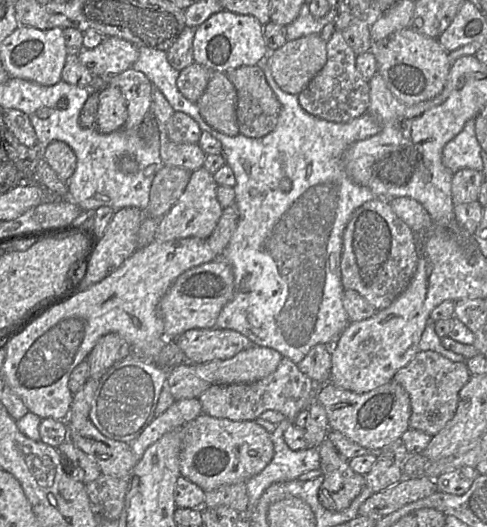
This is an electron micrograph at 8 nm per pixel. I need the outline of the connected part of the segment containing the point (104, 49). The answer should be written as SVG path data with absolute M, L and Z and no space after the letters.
M106 37L95 48L83 49L79 59L95 77L111 77L131 68L139 57L139 47L132 42Z

